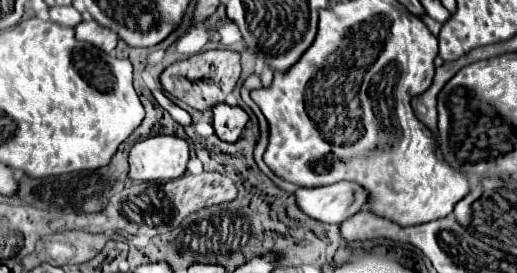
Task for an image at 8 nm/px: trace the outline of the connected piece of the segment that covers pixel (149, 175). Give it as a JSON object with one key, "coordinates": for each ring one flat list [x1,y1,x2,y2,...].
{"coordinates":[[150,136,130,150,130,178,174,180,186,172,188,142,178,136]]}

